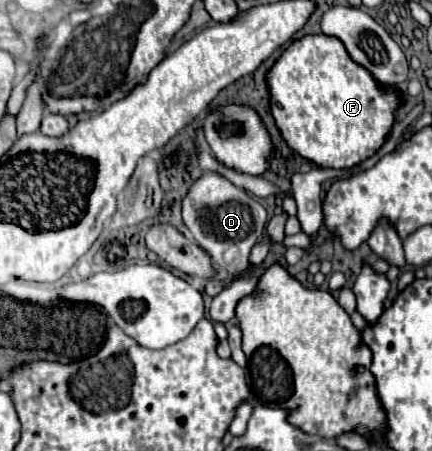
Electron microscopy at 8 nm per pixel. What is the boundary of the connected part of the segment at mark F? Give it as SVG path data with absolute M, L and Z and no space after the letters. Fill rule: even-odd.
M323 33L305 35L293 41L281 53L281 57L273 63L273 67L267 71L265 79L271 93L271 115L283 139L295 153L315 163L317 167L347 169L375 155L379 147L385 143L387 133L391 131L391 125L395 121L393 117L395 109L401 105L397 91L383 93L383 89L375 85L375 79L371 77L371 73L367 73L367 69L363 69L361 65L355 65L355 61L347 57L343 43Z

